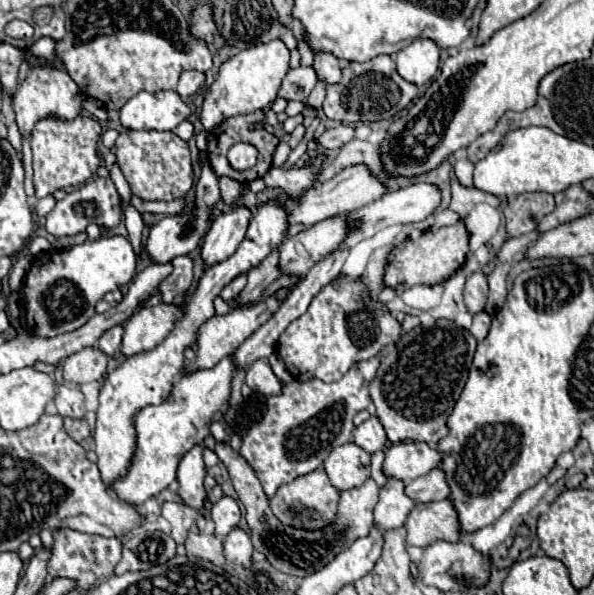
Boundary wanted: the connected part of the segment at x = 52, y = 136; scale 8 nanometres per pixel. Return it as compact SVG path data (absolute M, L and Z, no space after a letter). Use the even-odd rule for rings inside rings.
M76 117L74 121L38 121L36 129L32 131L30 145L32 145L32 165L34 165L34 191L36 197L42 199L56 189L68 189L86 183L98 169L98 155L96 143L100 139L100 125L90 117Z

